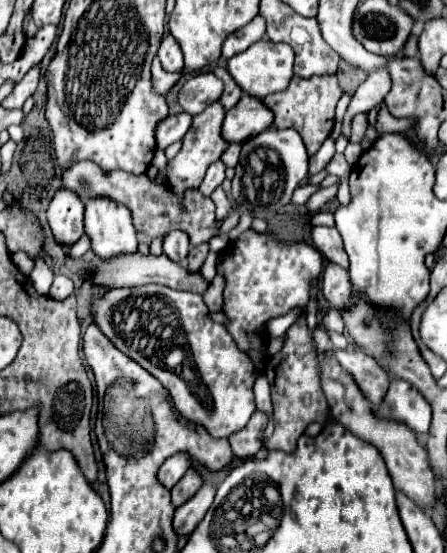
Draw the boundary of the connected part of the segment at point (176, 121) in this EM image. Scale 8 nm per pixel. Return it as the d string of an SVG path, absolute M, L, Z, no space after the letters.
M186 112L164 118L156 128L156 144L158 144L158 148L164 150L166 146L174 144L176 140L182 140L186 130L190 128L190 122L192 122L192 116L186 114Z

